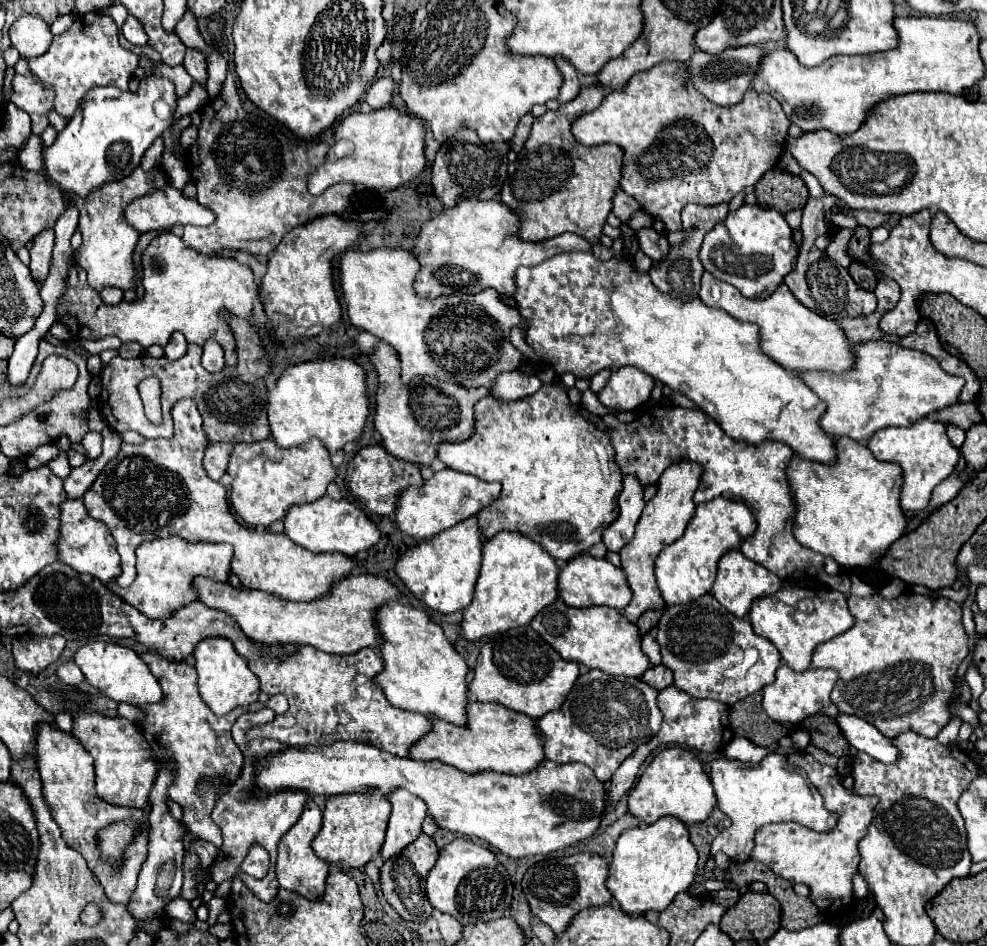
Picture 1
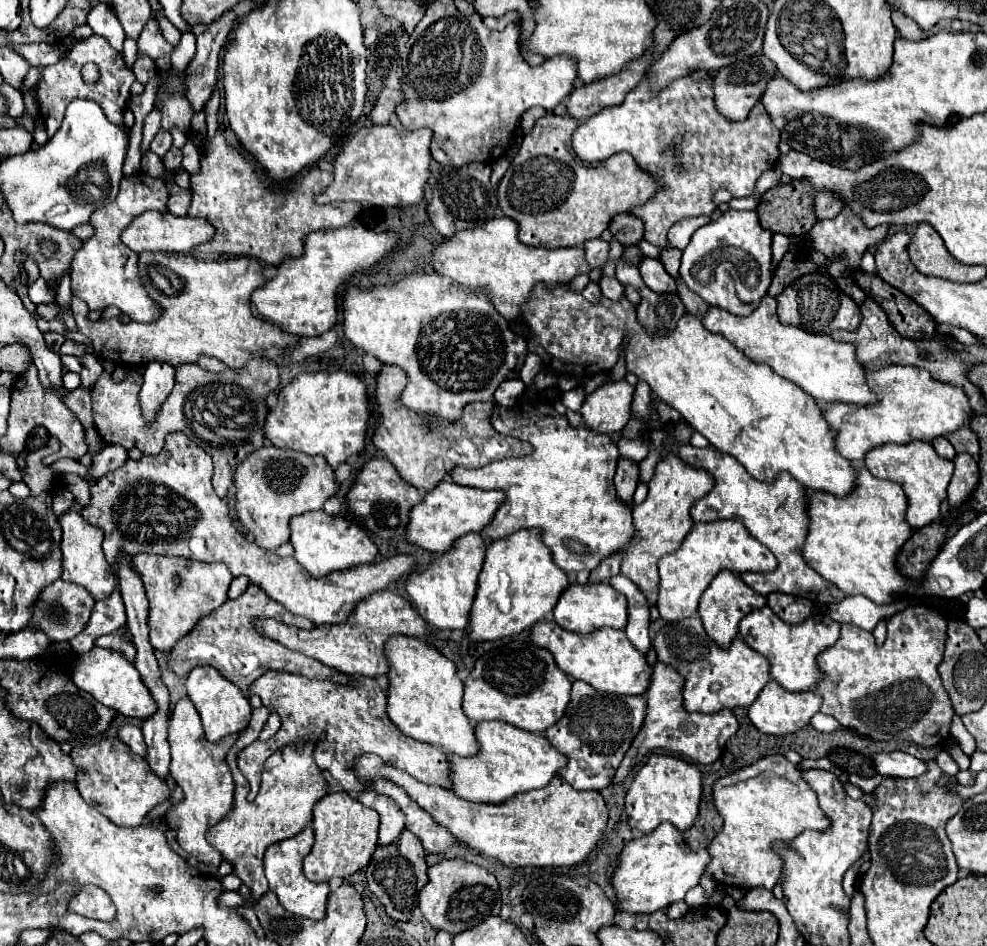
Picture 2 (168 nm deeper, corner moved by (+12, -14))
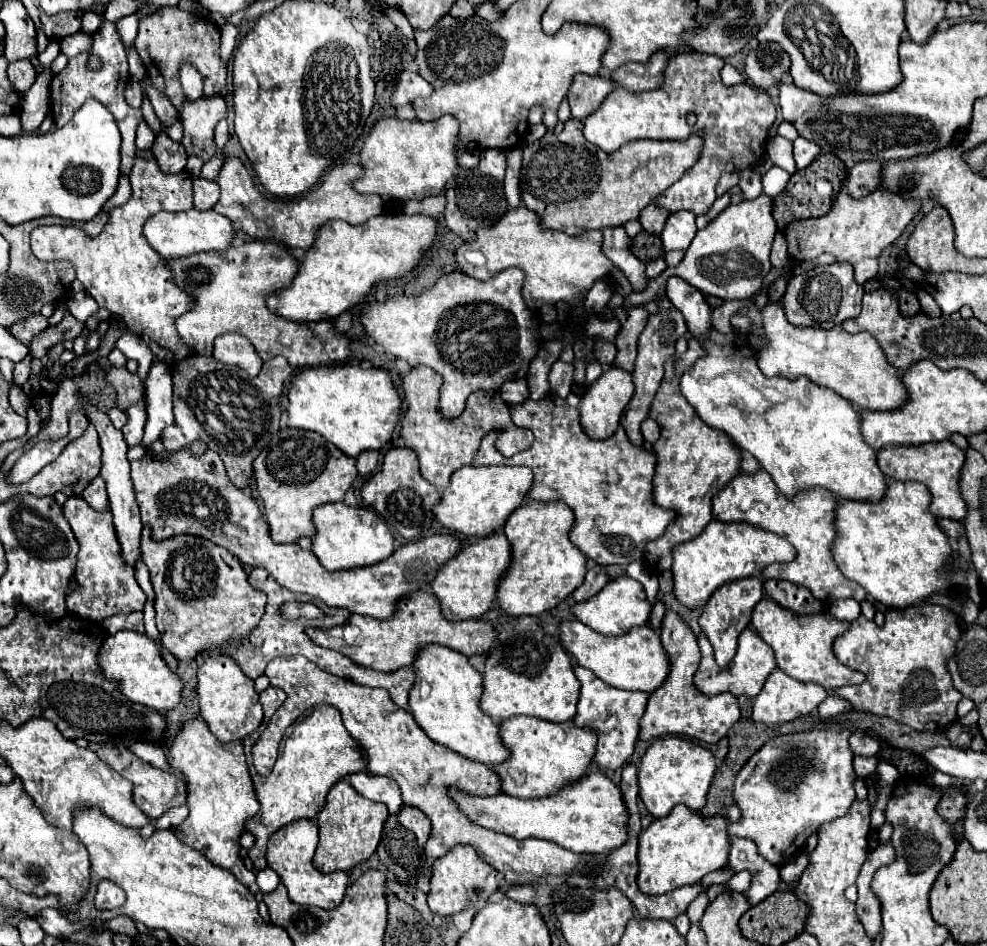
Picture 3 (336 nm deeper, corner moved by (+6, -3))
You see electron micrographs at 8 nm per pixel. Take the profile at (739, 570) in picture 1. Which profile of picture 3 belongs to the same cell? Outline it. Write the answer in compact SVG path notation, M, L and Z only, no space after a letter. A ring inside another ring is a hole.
M750 577L750 579L740 579L740 581L736 579L734 583L724 583L704 605L704 611L700 615L700 627L714 647L714 657L716 657L718 665L724 667L734 657L736 639L748 627L754 605L762 597L764 597L764 583L758 577Z

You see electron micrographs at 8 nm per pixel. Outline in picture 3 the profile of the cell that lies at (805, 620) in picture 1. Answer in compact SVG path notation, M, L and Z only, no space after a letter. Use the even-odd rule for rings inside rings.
M766 597L754 607L752 627L774 649L778 667L796 681L812 681L830 691L842 685L858 685L866 679L862 673L842 665L832 653L834 639L850 627L850 621L840 621L828 611L820 611L818 615L794 615Z

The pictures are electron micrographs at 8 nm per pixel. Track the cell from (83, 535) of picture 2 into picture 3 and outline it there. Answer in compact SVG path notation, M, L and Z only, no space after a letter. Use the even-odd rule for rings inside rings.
M70 497L62 509L80 545L74 571L78 589L70 597L66 597L68 609L90 621L102 621L116 613L142 611L146 595L134 579L134 569L122 561L110 511L96 511L82 497Z

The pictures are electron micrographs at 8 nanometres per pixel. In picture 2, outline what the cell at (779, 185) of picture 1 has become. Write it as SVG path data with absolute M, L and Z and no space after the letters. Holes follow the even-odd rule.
M808 180L778 184L760 198L756 212L766 230L784 236L802 236L816 222L814 190Z

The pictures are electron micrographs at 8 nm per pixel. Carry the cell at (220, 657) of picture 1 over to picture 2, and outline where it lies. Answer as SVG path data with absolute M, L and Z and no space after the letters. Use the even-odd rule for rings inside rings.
M212 666L194 668L186 678L186 690L188 690L188 698L192 700L192 704L196 706L202 718L202 726L208 742L218 742L228 734L240 734L246 730L252 716L252 706L248 698L232 682L228 682L218 674L216 668Z

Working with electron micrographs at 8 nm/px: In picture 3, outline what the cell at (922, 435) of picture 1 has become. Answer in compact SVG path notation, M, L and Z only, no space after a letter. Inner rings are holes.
M946 439L946 443L922 443L922 447L886 447L878 453L878 467L888 479L924 483L932 493L930 513L936 517L962 521L966 517L966 505L960 497L958 475L960 467L964 465L964 459L964 451Z

